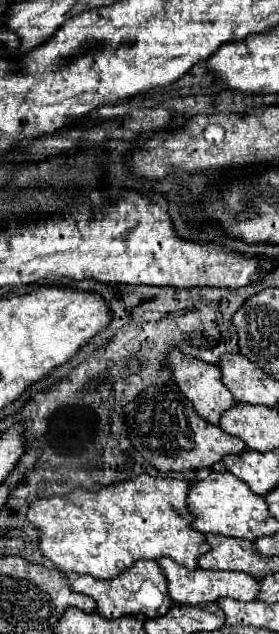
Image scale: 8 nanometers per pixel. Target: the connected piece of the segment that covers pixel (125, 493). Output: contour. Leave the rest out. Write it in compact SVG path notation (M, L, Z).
M149 474L135 476L117 484L103 486L99 490L75 488L63 496L39 498L29 508L29 522L39 530L39 550L41 554L57 564L65 572L89 574L95 578L115 578L127 570L135 560L155 560L161 556L173 558L177 564L193 570L197 568L197 558L209 550L205 536L191 528L191 514L185 510L185 496L189 484L177 478L155 478Z

